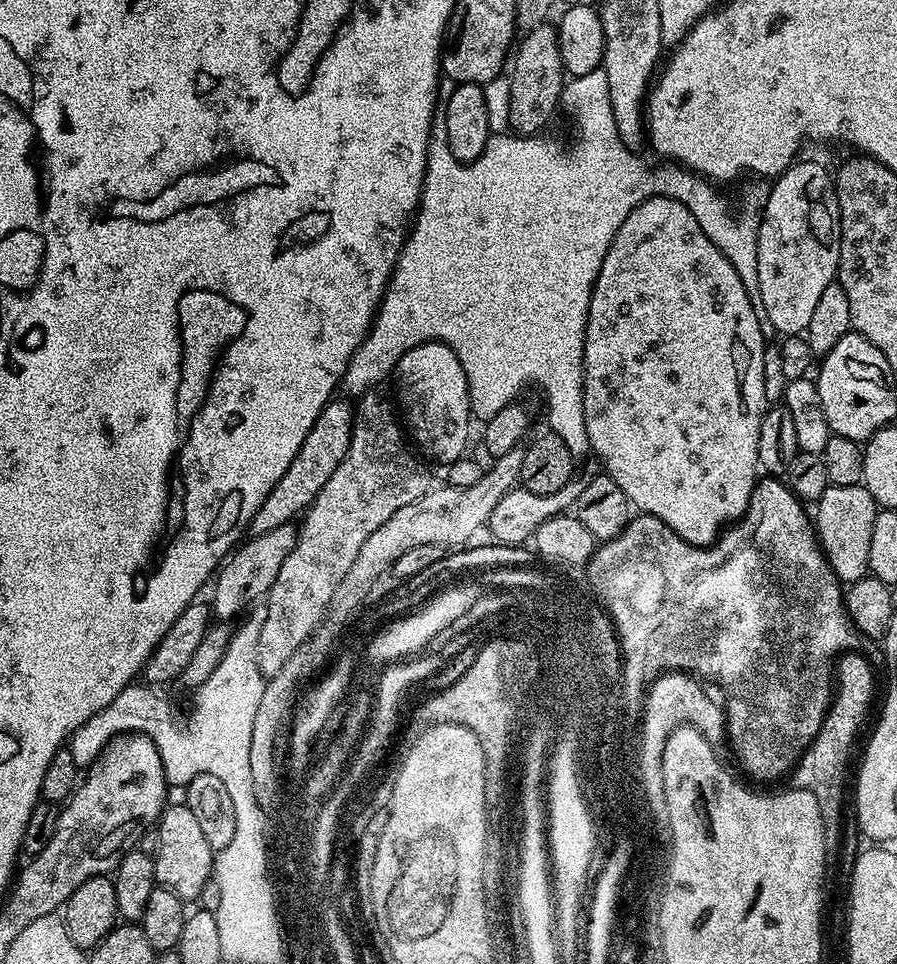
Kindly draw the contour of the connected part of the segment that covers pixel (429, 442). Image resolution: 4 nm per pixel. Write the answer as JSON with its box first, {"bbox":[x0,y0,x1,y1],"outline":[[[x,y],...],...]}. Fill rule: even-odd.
{"bbox":[395,340,473,466],"outline":[[[437,340],[414,346],[414,350],[406,350],[396,363],[395,380],[396,396],[400,399],[398,408],[414,444],[416,439],[415,447],[429,461],[437,460],[441,466],[461,459],[468,444],[468,420],[473,419],[473,414],[470,390],[466,386],[466,370],[462,370],[458,354]]]}

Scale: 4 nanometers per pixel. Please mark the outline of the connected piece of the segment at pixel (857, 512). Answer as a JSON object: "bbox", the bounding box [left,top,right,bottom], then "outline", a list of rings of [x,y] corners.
{"bbox":[814,483,878,585],"outline":[[[863,483],[854,486],[829,486],[820,500],[815,502],[814,509],[816,538],[841,585],[853,584],[869,575],[870,534],[874,534],[874,518],[878,511],[870,490],[866,490]]]}

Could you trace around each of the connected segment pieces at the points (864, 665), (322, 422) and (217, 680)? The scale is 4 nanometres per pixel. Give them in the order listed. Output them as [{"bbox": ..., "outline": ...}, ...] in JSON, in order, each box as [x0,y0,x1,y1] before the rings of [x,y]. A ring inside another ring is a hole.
[{"bbox":[790,652,876,862],"outline":[[[846,652],[836,662],[834,673],[835,692],[826,718],[812,739],[812,745],[804,751],[796,763],[790,780],[797,788],[805,788],[818,798],[818,810],[824,823],[824,841],[829,861],[835,862],[840,856],[840,815],[844,812],[844,775],[848,772],[848,755],[856,740],[860,723],[868,716],[872,704],[872,691],[876,688],[876,676],[872,664],[860,652]]]},{"bbox":[248,398,354,536],"outline":[[[333,398],[318,414],[314,426],[310,426],[310,434],[306,434],[306,442],[298,446],[298,454],[294,454],[294,462],[282,474],[282,478],[270,490],[270,494],[258,506],[254,518],[248,523],[248,532],[252,536],[261,536],[270,530],[276,530],[278,526],[295,521],[301,514],[308,511],[314,502],[314,498],[330,482],[330,474],[338,470],[342,458],[346,458],[346,450],[350,450],[350,438],[352,437],[352,421],[354,419],[354,404],[351,399]]]},{"bbox":[68,610,265,786],"outline":[[[260,610],[251,612],[243,617],[244,625],[233,631],[230,646],[226,646],[226,654],[222,662],[218,662],[214,674],[210,674],[210,678],[206,678],[206,682],[202,682],[202,686],[195,689],[193,696],[196,697],[192,700],[192,713],[189,714],[188,720],[174,710],[164,697],[156,693],[159,691],[149,685],[134,682],[125,687],[110,705],[95,712],[69,736],[68,749],[76,766],[82,770],[91,767],[93,761],[99,759],[101,751],[115,735],[137,731],[150,737],[154,746],[158,746],[164,777],[169,785],[186,786],[198,774],[214,774],[214,778],[222,778],[224,784],[236,784],[236,780],[240,780],[240,784],[248,784],[248,732],[252,732],[252,712],[256,712],[256,700],[260,700],[260,680],[265,677],[260,671],[256,642],[256,632],[262,634],[264,613]]]}]

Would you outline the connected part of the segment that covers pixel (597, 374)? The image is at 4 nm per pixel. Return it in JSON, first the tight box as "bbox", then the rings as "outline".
{"bbox":[584,196,766,548],"outline":[[[652,196],[648,200],[643,200],[628,215],[626,222],[622,222],[618,234],[612,239],[612,244],[606,250],[606,258],[602,262],[602,270],[598,270],[598,278],[594,282],[594,290],[590,298],[588,321],[584,331],[584,413],[586,414],[586,434],[590,438],[590,449],[594,456],[596,452],[597,458],[604,463],[603,471],[617,484],[619,490],[622,490],[622,494],[627,498],[629,505],[641,513],[666,522],[666,526],[670,526],[670,530],[677,532],[687,544],[697,544],[700,548],[707,548],[709,544],[714,544],[720,539],[726,526],[739,520],[748,511],[748,503],[758,483],[756,472],[761,471],[760,459],[758,458],[758,434],[766,411],[764,383],[762,382],[762,362],[764,361],[765,347],[766,338],[758,326],[758,314],[754,314],[754,306],[750,302],[748,292],[742,286],[742,278],[738,278],[738,270],[734,270],[734,266],[730,266],[730,262],[724,257],[722,250],[718,250],[718,246],[714,246],[714,242],[710,242],[710,238],[706,238],[702,226],[698,226],[698,222],[694,218],[694,214],[690,214],[690,210],[686,206],[682,206],[682,202],[678,202],[669,196]]]}

